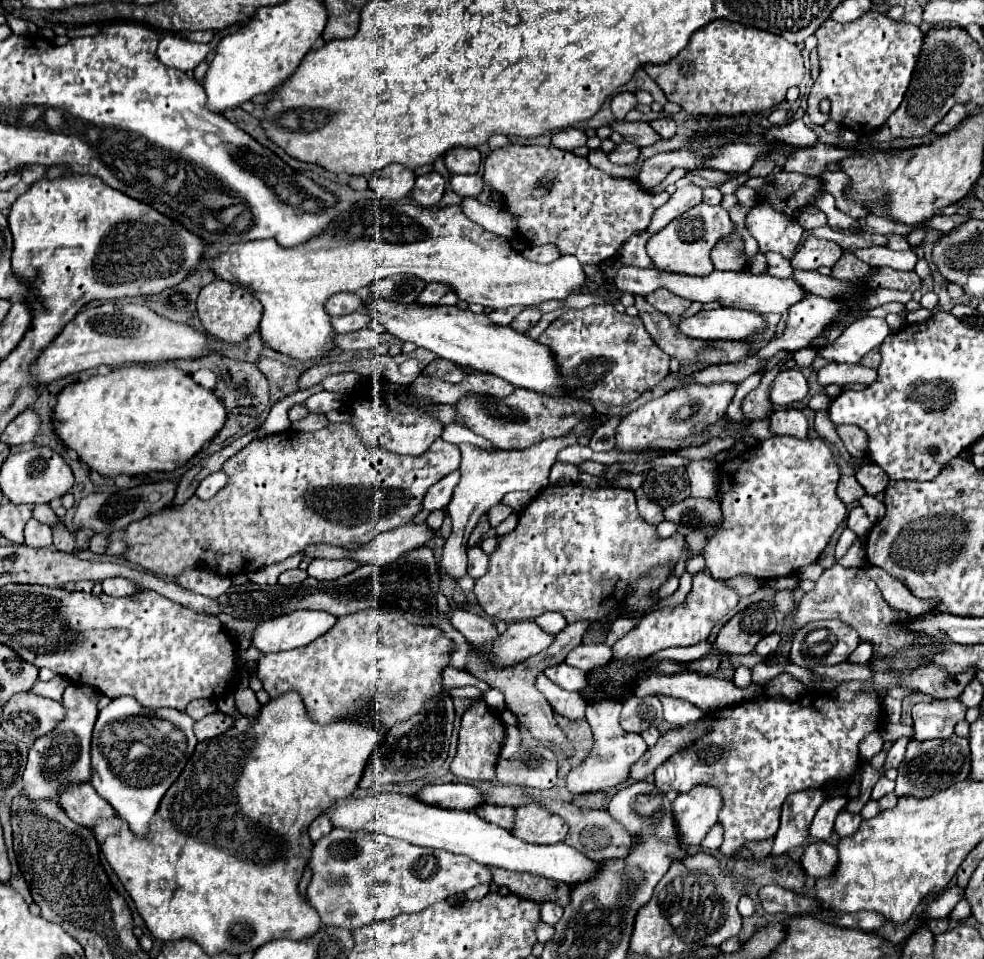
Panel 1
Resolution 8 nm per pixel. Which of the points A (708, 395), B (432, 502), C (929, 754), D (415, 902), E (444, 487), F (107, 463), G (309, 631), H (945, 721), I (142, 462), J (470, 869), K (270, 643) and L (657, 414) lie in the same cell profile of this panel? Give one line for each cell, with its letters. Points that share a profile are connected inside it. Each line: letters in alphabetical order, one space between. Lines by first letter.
A L
B E
C
D J
F I
G K
H

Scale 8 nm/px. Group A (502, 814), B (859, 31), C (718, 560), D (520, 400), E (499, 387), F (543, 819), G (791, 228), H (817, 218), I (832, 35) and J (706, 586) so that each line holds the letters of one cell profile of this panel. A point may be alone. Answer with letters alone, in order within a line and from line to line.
A
B I
C
D
E
F
G
H
J

